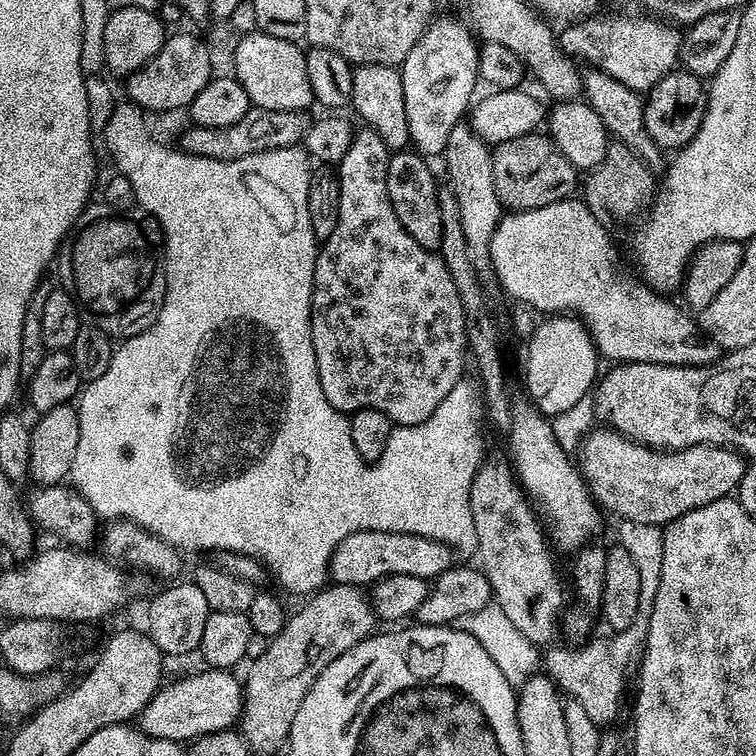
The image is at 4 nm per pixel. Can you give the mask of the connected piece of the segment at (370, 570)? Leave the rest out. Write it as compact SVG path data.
M366 530L350 534L342 538L342 542L338 542L328 563L328 574L335 583L357 586L371 586L376 581L394 574L410 574L414 578L431 582L446 569L453 567L453 564L452 549L437 540L409 532Z

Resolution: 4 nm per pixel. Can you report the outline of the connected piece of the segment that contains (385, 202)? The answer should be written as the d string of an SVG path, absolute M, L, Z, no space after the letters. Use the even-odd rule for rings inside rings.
M364 126L353 135L350 142L350 150L346 150L346 154L341 158L338 165L338 177L341 188L341 202L338 203L338 222L334 227L334 232L319 245L316 254L316 265L314 266L314 274L312 275L312 345L314 346L314 358L318 366L318 378L322 382L322 394L326 394L326 398L330 402L330 406L334 406L340 412L351 414L369 408L370 410L382 410L382 414L390 417L393 425L403 426L406 424L424 424L426 418L430 418L430 414L434 414L434 410L438 410L438 406L442 402L442 398L446 398L446 394L450 394L450 390L454 390L454 386L460 380L465 379L466 372L464 372L464 360L466 364L466 357L469 355L468 351L468 335L466 334L466 322L464 321L464 311L462 310L462 298L458 298L458 290L454 290L454 278L450 278L450 270L446 270L443 260L433 249L423 248L418 246L418 242L414 242L414 238L410 238L410 234L402 226L402 222L398 222L398 214L394 214L394 206L390 206L390 194L386 190L386 174L388 173L388 158L390 150L382 142L380 135L373 130L373 128Z

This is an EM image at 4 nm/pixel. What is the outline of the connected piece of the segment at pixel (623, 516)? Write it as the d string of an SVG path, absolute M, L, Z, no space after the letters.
M593 427L581 440L578 469L592 499L601 509L609 508L621 521L667 526L698 506L732 496L744 477L745 457L729 447L695 444L689 448L661 450L639 444L612 427L599 427Z

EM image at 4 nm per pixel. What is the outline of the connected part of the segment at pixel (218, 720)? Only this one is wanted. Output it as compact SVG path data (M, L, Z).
M203 670L197 676L184 676L173 684L165 683L146 702L138 717L138 727L147 736L191 742L211 732L226 732L241 719L244 689L228 670Z

